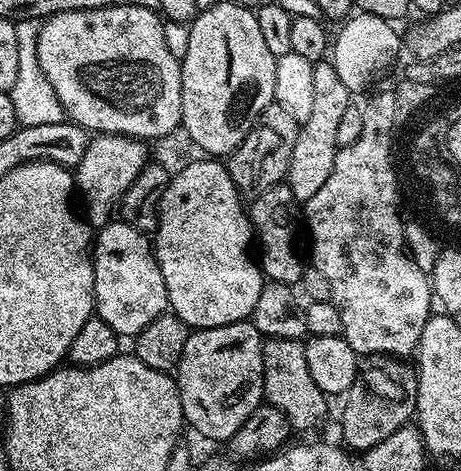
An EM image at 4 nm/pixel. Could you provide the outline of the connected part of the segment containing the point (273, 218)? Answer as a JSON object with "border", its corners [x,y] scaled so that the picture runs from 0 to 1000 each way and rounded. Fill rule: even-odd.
{"border":[[[614,384],[590,393],[568,414],[549,416],[538,454],[549,482],[568,505],[568,550],[564,573],[588,601],[625,601],[646,605],[653,597],[659,554],[646,535],[646,482],[651,490],[651,439],[638,420],[627,389]]]}

